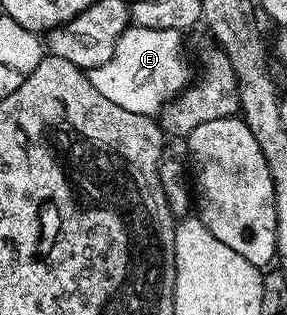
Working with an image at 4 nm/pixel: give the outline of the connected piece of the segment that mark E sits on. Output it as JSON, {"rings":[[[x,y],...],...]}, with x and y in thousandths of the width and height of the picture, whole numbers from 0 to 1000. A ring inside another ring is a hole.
{"rings":[[[449,79],[397,152],[397,178],[341,216],[303,225],[314,267],[369,305],[369,317],[481,356],[544,368],[589,324],[627,308],[662,270],[655,197],[641,187],[641,133],[624,95],[554,95]]]}

